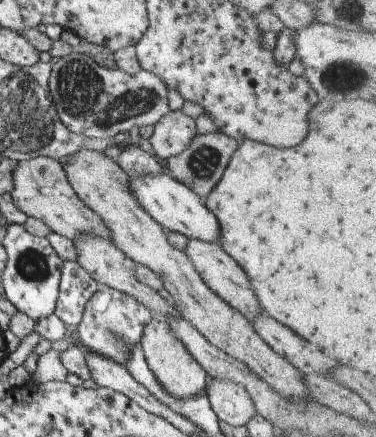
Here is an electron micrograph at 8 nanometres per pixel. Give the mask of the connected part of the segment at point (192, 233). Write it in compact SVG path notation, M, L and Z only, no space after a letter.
M166 171L155 176L145 175L129 178L128 189L132 190L132 195L138 200L143 210L146 210L165 232L179 233L186 236L187 239L199 239L206 243L217 242L220 226L215 215L183 183L177 182Z

